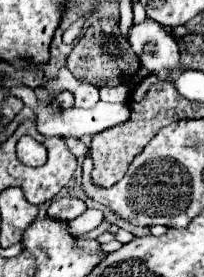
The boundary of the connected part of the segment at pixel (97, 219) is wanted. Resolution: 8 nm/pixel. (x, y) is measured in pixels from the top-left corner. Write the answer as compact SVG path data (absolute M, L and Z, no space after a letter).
M86 210L84 214L80 214L78 218L74 218L68 226L68 232L72 232L74 236L80 236L80 234L86 234L90 230L94 230L100 222L102 222L102 212L100 210Z

